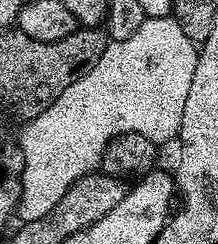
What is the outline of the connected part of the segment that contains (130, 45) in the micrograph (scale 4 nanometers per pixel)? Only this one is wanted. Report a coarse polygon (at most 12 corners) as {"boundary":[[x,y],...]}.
{"boundary":[[145,18],[20,134],[38,220],[120,134],[180,133],[197,43]]}

